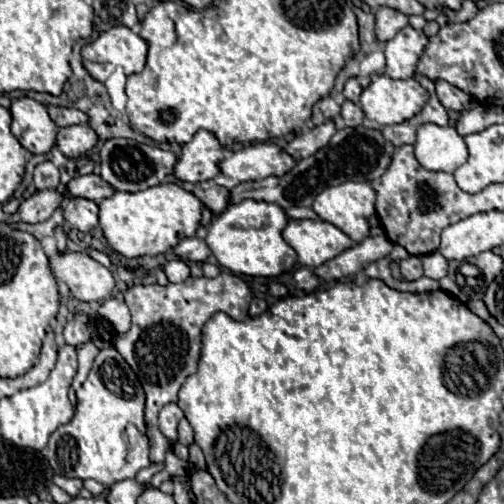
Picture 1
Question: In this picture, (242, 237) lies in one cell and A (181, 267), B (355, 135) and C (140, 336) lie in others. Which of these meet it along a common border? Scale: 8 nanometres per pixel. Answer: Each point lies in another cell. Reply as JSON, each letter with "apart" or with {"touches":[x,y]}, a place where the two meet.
{"A":"apart","B":{"touches":[260,200]},"C":{"touches":[236,274]}}

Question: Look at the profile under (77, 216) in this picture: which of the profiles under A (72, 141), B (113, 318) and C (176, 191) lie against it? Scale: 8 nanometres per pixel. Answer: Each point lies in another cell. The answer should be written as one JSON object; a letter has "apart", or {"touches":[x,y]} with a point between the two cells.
{"A":"apart","B":"apart","C":{"touches":[98,215]}}

